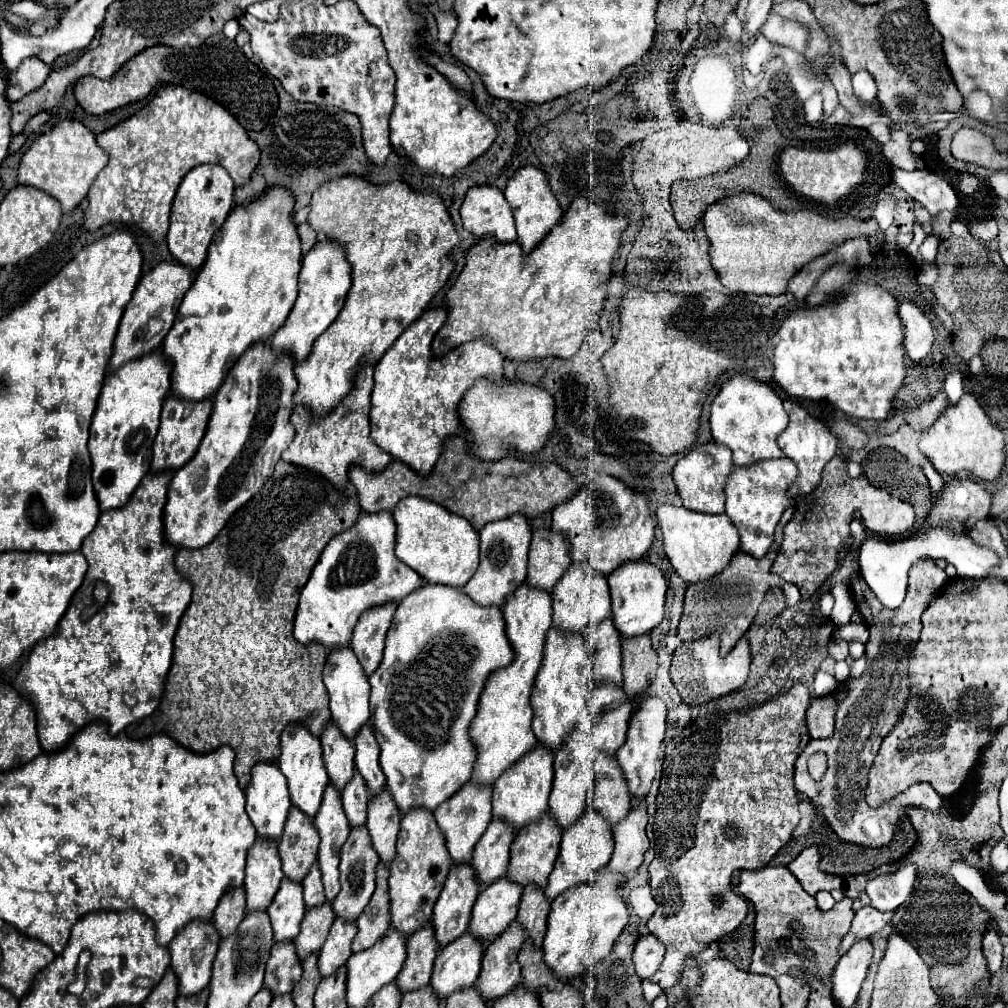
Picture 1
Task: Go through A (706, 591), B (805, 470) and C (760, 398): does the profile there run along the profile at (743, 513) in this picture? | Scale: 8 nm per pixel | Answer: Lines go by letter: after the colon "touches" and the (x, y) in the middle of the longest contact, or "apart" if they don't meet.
A: touches (750, 555)
B: touches (796, 474)
C: touches (759, 461)

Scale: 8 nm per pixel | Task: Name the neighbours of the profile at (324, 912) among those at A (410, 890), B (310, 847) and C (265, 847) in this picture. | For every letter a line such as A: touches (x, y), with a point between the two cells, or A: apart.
A: apart
B: apart
C: apart

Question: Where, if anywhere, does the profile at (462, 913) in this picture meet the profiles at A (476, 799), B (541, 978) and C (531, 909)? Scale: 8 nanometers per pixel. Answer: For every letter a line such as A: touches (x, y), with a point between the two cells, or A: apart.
A: touches (460, 862)
B: apart
C: apart

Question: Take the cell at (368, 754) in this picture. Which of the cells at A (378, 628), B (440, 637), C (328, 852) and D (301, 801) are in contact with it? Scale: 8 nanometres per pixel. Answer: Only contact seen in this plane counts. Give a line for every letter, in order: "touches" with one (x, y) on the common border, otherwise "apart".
A: apart
B: touches (379, 752)
C: apart
D: apart

